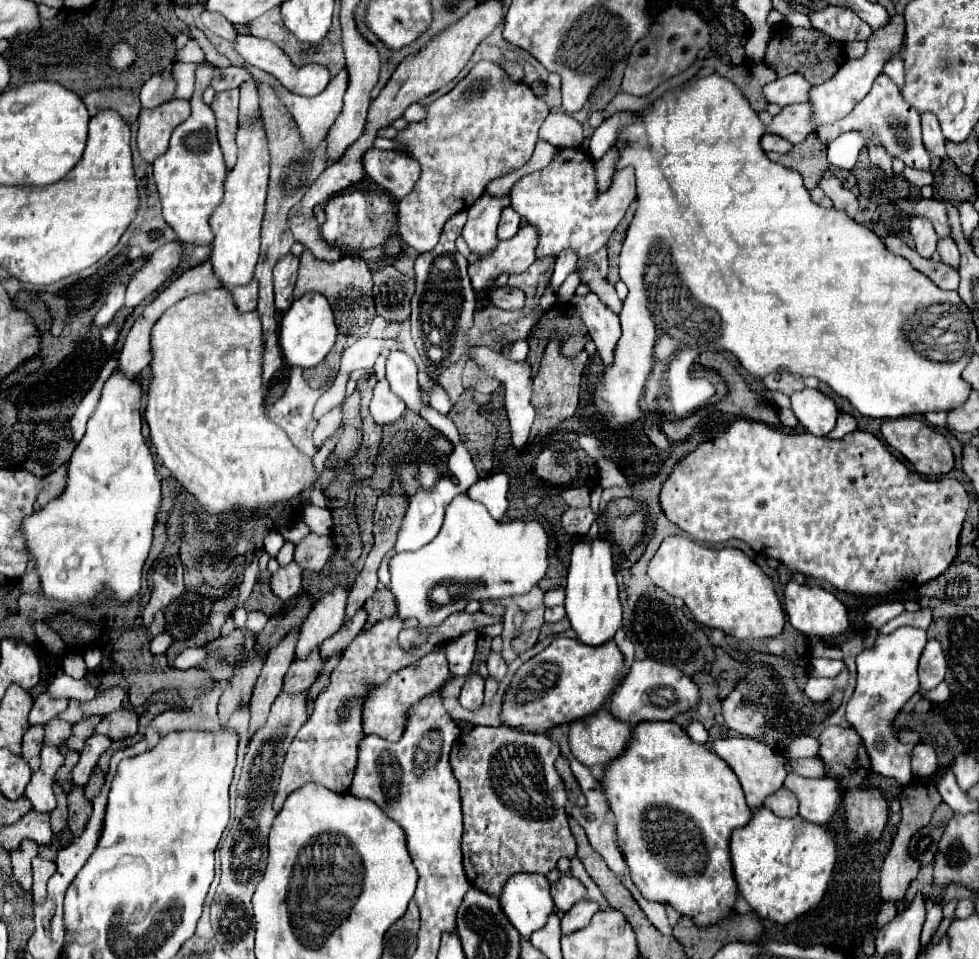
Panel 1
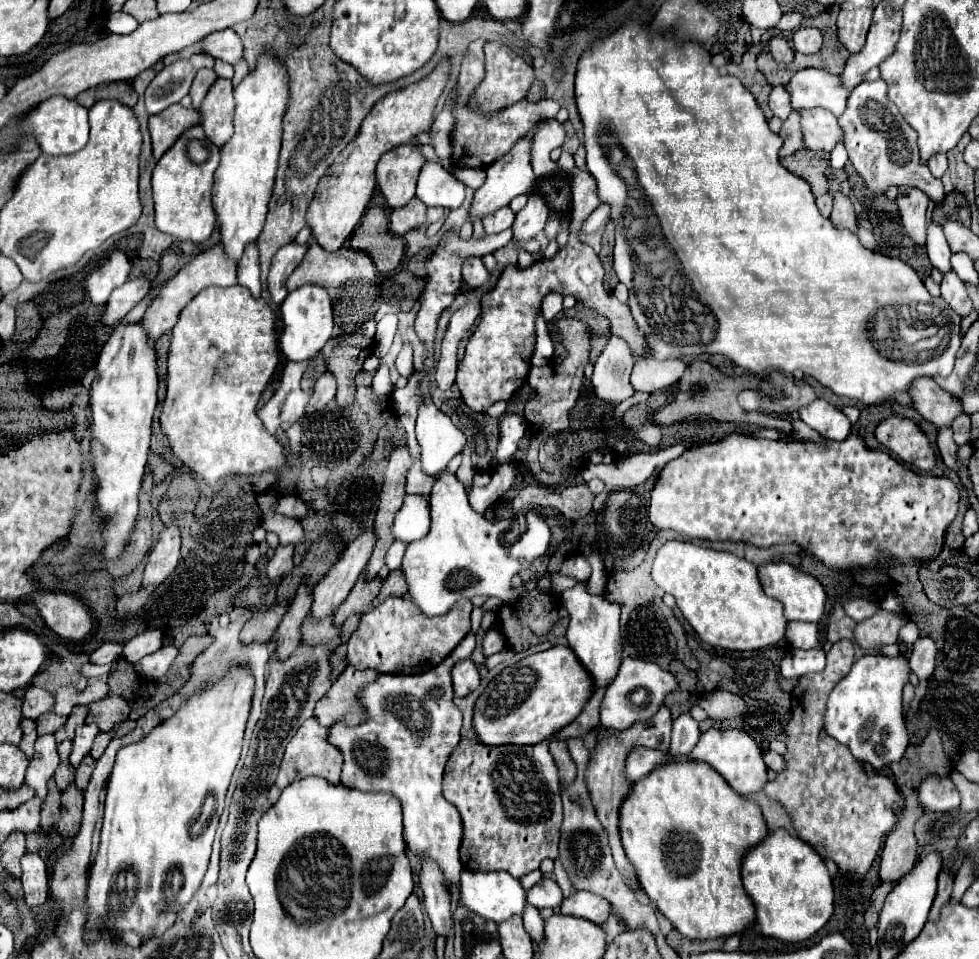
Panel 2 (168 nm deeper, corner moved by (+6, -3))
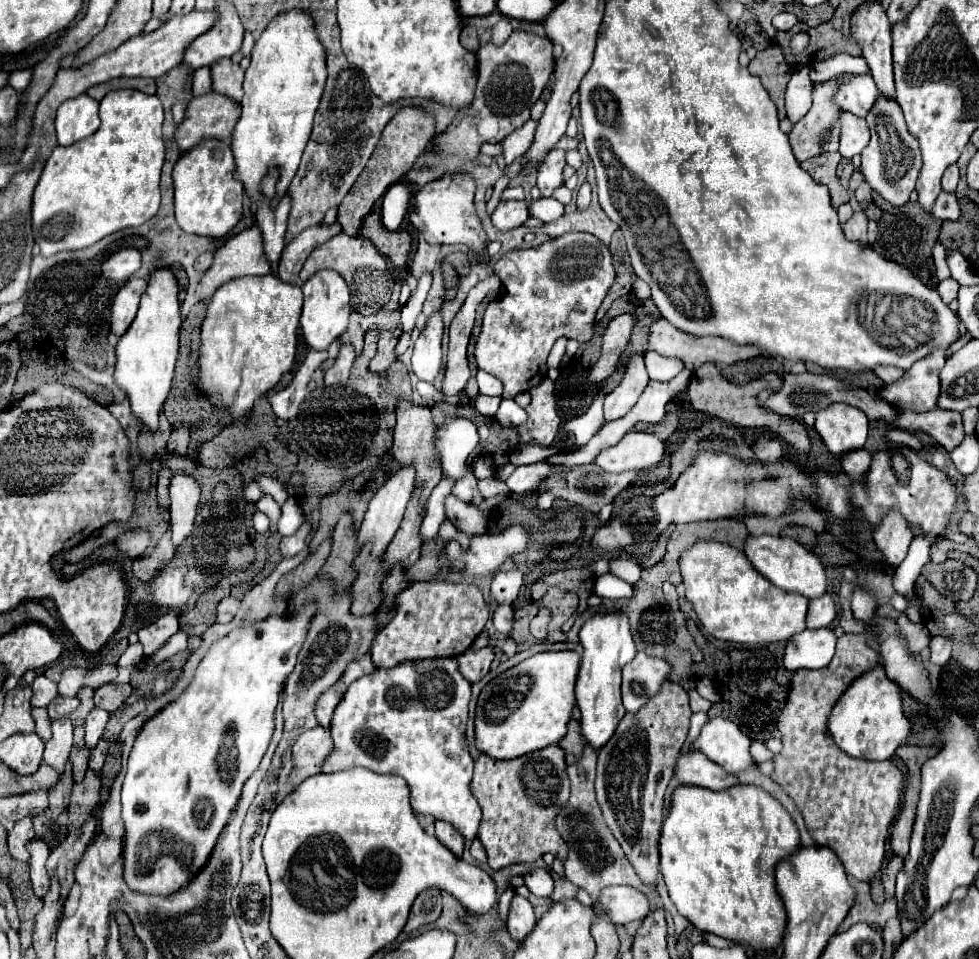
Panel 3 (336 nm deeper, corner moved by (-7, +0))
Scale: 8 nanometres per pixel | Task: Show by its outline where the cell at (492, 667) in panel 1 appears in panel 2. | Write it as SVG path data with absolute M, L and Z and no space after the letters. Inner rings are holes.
M490 628L486 634L484 634L484 656L490 656L490 654L496 654L504 648L504 636L500 630L496 628Z

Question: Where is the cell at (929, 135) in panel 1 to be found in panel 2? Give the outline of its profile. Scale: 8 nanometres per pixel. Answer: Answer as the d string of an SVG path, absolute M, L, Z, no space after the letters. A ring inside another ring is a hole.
M936 154L936 156L932 156L928 168L930 168L930 172L932 172L934 178L942 178L942 174L944 174L946 168L948 168L948 164L946 164L946 156L944 156L944 154Z

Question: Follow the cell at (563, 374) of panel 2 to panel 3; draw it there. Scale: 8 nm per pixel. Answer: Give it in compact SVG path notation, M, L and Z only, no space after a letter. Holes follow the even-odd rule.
M619 315L607 323L601 341L601 357L595 363L595 367L589 371L589 377L585 379L587 385L605 381L611 375L611 371L617 367L617 361L623 349L627 347L633 323L635 323L633 315Z

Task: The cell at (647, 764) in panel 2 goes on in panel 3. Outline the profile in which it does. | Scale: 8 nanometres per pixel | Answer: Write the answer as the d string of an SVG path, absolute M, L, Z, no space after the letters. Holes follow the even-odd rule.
M681 751L673 769L673 775L677 775L677 779L685 785L699 785L699 787L707 787L713 791L737 785L739 779L735 775L727 773L727 783L725 783L725 771L709 761L701 751Z

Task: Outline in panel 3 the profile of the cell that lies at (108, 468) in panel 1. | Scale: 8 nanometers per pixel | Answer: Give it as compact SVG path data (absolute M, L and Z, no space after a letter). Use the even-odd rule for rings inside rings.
M155 267L147 277L149 285L141 297L137 317L115 345L115 383L127 395L131 413L141 429L157 433L159 413L167 401L179 349L181 311L177 301L177 281L169 267Z

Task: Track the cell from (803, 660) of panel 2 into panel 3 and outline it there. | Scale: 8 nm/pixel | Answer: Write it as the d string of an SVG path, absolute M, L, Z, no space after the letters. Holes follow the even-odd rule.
M815 629L815 631L801 631L789 639L785 647L783 663L789 671L797 669L823 669L831 663L835 653L837 637L831 629Z

